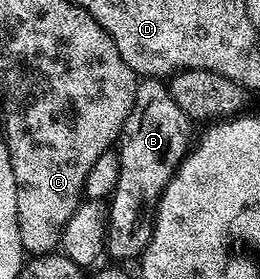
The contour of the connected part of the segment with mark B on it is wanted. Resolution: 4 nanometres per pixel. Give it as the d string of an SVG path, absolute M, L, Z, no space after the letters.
M162 80L139 81L135 102L117 142L121 175L115 192L109 198L108 254L138 258L147 249L155 230L155 208L171 176L189 152L191 128L191 118L181 111L181 107L177 107L177 103L173 103L170 88Z

